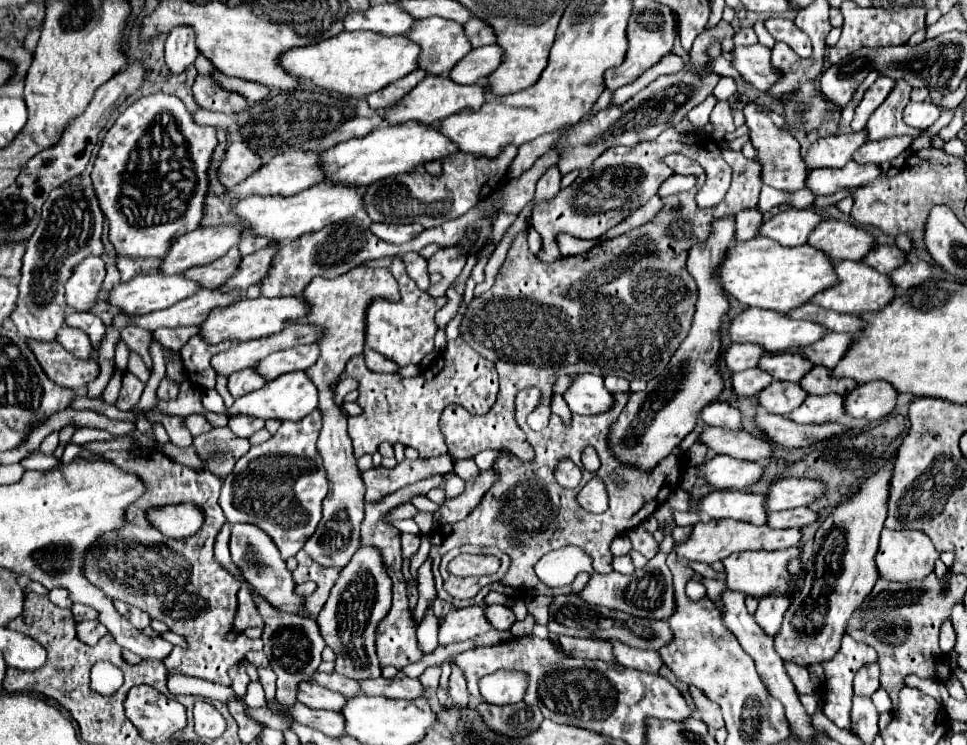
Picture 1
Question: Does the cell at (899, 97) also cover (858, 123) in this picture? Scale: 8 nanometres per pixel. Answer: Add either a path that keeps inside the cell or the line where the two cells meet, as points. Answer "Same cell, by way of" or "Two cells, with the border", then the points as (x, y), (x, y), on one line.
Two cells, with the border (866, 128), (869, 117), (889, 96), (891, 89), (895, 87), (896, 80)

